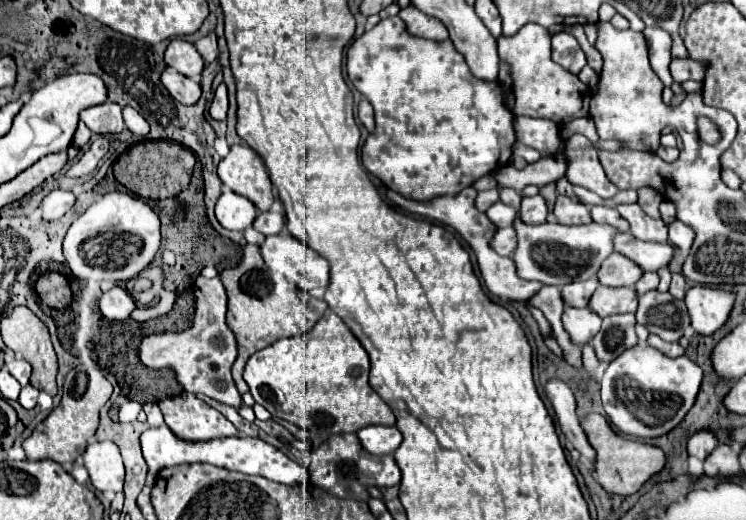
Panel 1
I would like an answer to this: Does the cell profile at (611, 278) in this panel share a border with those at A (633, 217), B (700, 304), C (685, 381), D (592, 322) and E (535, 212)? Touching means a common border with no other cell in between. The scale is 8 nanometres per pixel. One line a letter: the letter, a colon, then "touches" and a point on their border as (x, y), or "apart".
A: apart
B: apart
C: apart
D: apart
E: apart

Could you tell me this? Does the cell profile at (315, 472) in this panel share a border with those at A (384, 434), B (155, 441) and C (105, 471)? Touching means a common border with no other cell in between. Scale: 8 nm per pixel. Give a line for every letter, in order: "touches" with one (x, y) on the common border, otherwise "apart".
A: touches (367, 450)
B: touches (308, 475)
C: apart

